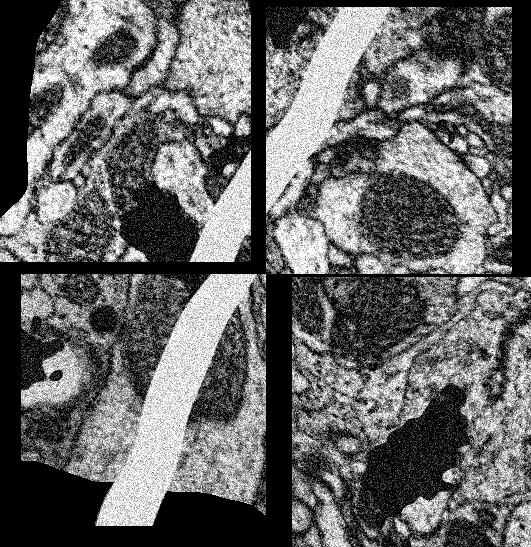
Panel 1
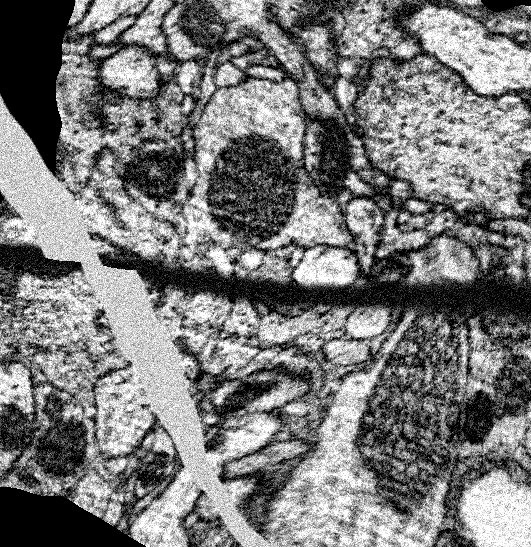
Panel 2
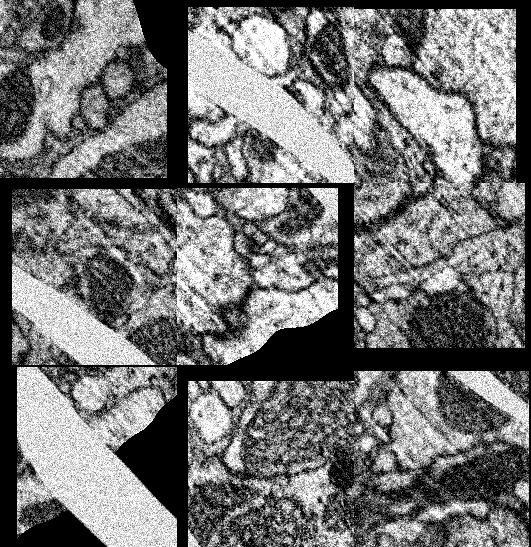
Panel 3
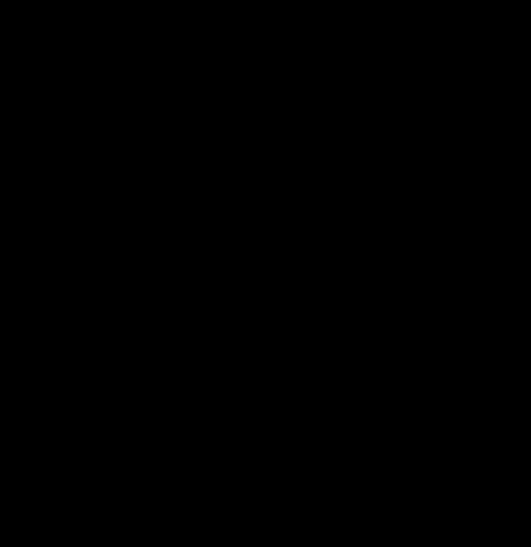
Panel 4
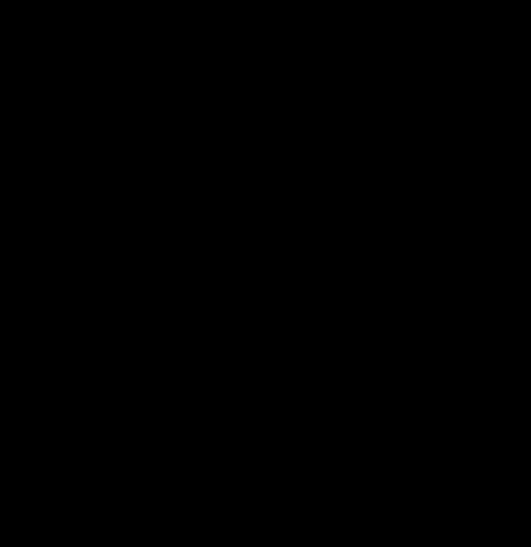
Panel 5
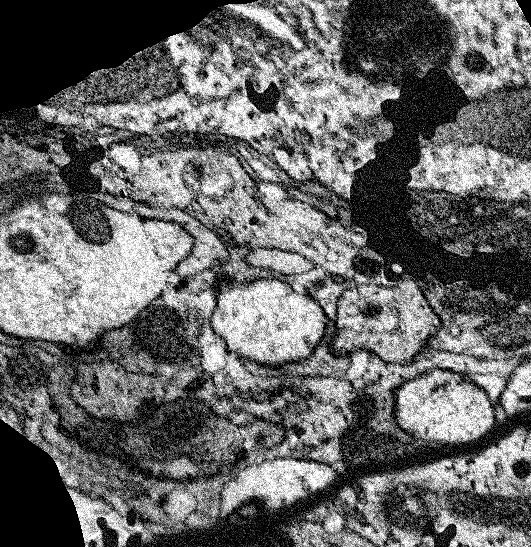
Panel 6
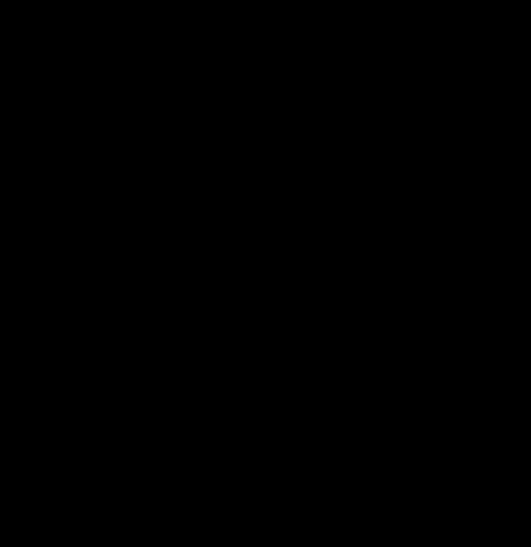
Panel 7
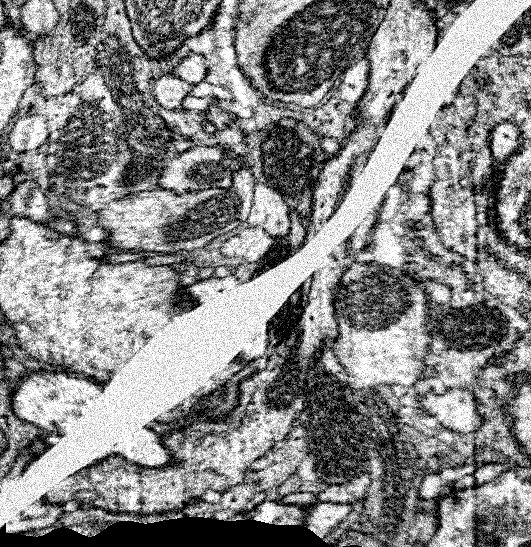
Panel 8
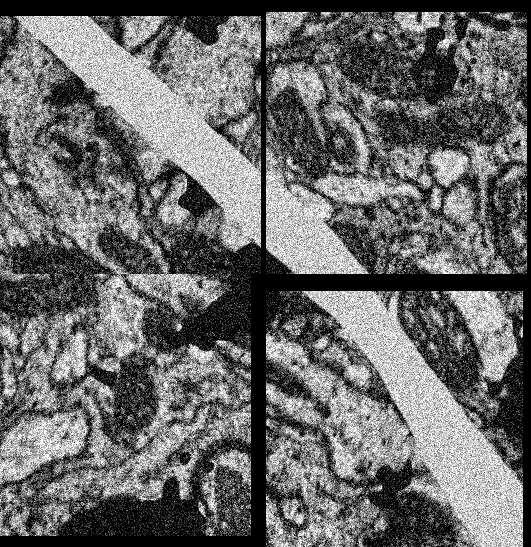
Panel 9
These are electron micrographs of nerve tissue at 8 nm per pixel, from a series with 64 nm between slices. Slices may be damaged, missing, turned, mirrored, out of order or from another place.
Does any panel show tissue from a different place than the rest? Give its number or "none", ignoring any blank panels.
6

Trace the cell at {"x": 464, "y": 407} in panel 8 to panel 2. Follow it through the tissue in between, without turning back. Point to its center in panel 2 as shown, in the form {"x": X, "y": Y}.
{"x": 133, "y": 71}

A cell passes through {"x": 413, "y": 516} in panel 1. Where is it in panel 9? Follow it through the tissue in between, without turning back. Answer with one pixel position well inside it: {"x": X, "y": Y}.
{"x": 63, "y": 161}

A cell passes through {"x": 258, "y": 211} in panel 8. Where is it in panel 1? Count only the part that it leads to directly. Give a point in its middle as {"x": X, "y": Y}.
{"x": 303, "y": 244}

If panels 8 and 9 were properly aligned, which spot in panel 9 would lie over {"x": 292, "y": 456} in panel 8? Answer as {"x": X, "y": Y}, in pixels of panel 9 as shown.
{"x": 32, "y": 222}

